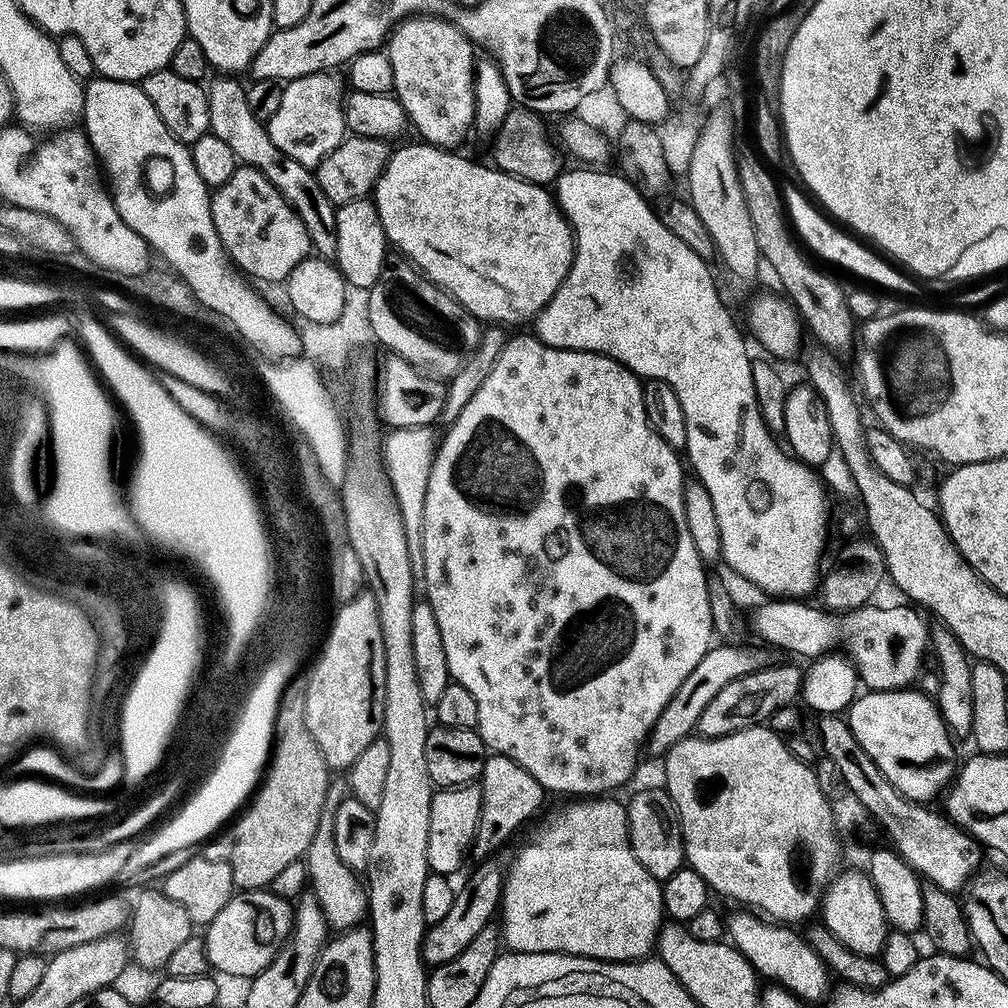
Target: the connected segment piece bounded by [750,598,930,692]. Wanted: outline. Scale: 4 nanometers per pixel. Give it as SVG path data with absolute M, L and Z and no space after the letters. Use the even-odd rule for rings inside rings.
M772 598L769 604L761 606L760 610L750 616L750 628L757 632L765 645L773 644L776 648L785 648L788 652L797 652L807 658L819 658L829 651L831 644L845 644L847 655L853 664L859 679L865 689L873 692L894 692L907 689L916 680L920 667L924 664L924 655L930 652L930 627L919 616L919 611L908 608L892 608L887 612L884 608L872 608L865 606L856 611L848 611L843 614L829 614L827 611L815 612L814 609L800 598Z

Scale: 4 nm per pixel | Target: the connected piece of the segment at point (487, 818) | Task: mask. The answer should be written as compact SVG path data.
M489 755L484 761L484 769L478 781L480 790L480 824L476 828L474 852L480 858L488 858L539 810L544 804L546 789L528 773L505 756Z

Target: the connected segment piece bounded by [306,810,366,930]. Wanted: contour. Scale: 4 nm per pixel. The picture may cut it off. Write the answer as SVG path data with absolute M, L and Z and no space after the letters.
M324 811L318 822L318 830L314 830L314 838L306 853L308 865L308 882L311 893L322 906L329 929L343 930L357 927L365 919L360 913L360 900L366 896L366 884L358 877L357 869L346 866L342 862L342 854L338 854L338 846L334 846L334 818L331 811Z

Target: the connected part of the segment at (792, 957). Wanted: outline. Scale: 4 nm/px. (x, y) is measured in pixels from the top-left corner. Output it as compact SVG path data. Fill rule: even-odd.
M736 910L732 917L729 915L726 920L726 932L734 947L752 963L753 968L765 981L768 979L768 982L775 982L805 1002L820 1002L829 995L828 967L801 933L799 936L791 927L769 922L752 910Z

